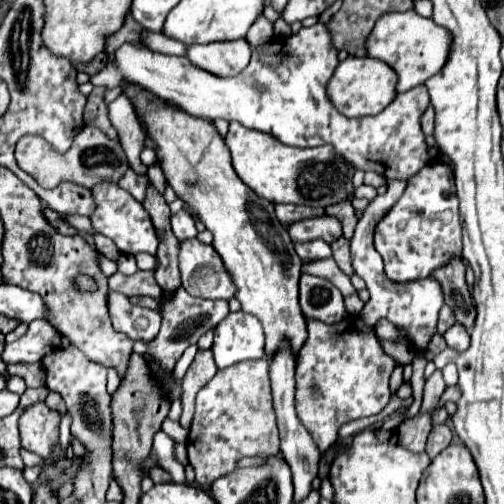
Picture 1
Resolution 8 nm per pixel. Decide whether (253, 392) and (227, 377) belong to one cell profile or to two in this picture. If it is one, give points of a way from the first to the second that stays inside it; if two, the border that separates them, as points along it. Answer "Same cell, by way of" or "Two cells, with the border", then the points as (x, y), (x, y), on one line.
Same cell, by way of (229, 375)

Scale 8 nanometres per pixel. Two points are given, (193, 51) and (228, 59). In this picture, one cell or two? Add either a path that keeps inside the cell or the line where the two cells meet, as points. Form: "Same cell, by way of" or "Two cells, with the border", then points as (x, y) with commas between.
Same cell, by way of (228, 51)

